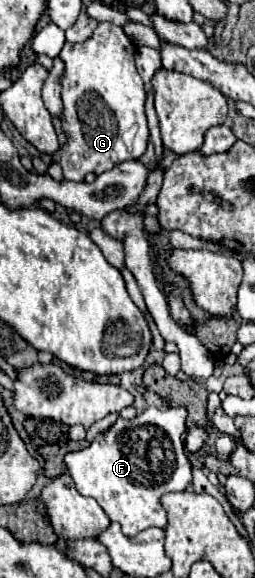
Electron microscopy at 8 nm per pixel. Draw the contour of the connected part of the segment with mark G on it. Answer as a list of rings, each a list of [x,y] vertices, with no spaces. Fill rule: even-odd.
[[[101,22],[93,36],[85,42],[71,44],[65,42],[59,58],[65,62],[63,72],[63,130],[67,134],[67,142],[61,148],[61,168],[67,180],[83,180],[85,174],[107,172],[125,160],[139,158],[149,142],[149,131],[145,115],[146,91],[139,72],[135,70],[135,52],[137,46],[125,36],[125,32],[109,22]]]

